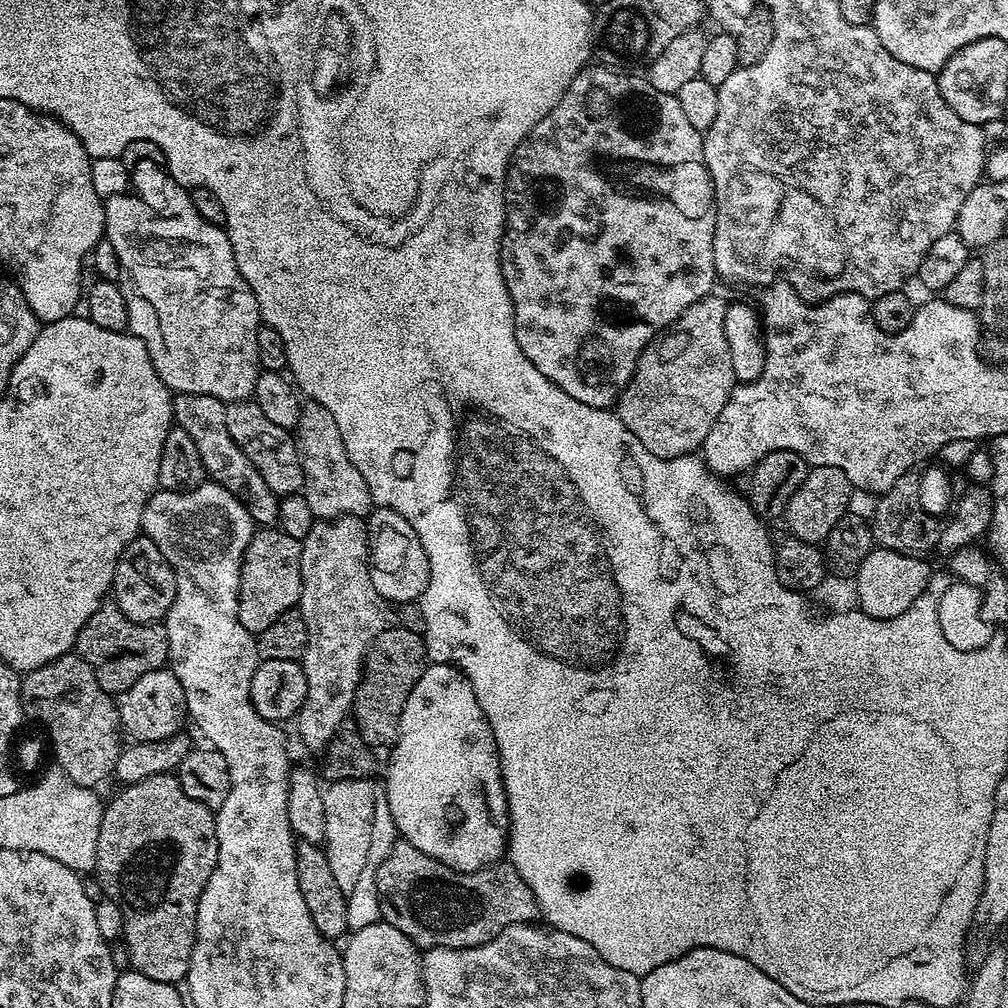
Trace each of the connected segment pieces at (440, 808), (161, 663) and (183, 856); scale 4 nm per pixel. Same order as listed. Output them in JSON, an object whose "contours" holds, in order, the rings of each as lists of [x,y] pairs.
{"contours":[[[[427,665],[402,707],[400,732],[390,753],[386,795],[403,840],[456,872],[489,868],[505,859],[508,796],[500,773],[500,755],[490,722],[486,722],[472,684],[459,668]]],[[[108,602],[90,614],[86,626],[82,626],[78,634],[74,652],[95,670],[102,690],[119,694],[134,686],[142,674],[150,674],[150,670],[158,670],[168,664],[168,635],[163,623],[130,622],[115,603]]],[[[154,774],[154,778],[142,778],[142,782],[121,787],[121,792],[112,801],[103,805],[101,829],[98,830],[97,858],[94,876],[100,879],[100,888],[116,903],[120,911],[120,920],[124,923],[124,944],[128,947],[128,960],[135,971],[146,974],[146,978],[154,978],[158,982],[179,985],[187,977],[190,966],[190,954],[196,941],[196,915],[198,902],[202,898],[202,890],[206,890],[206,882],[210,882],[210,874],[216,869],[218,862],[218,834],[216,833],[216,817],[213,809],[202,806],[202,802],[194,802],[186,790],[182,790],[179,775]]]]}

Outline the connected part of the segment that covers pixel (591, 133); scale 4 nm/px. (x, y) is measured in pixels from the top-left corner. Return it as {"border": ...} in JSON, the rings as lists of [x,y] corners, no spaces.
{"border":[[[586,66],[578,73],[574,82],[570,82],[570,86],[566,86],[566,94],[562,94],[562,98],[558,98],[558,106],[554,106],[554,110],[550,110],[550,114],[546,114],[546,118],[542,118],[542,122],[538,122],[538,126],[534,126],[534,130],[530,130],[530,134],[526,134],[526,138],[518,146],[518,150],[514,150],[512,160],[508,164],[508,176],[504,180],[505,214],[504,230],[500,241],[500,269],[502,270],[502,278],[506,282],[506,290],[510,294],[512,313],[514,314],[514,330],[518,338],[518,346],[522,346],[522,354],[526,354],[526,358],[530,358],[530,362],[534,362],[536,369],[550,382],[554,382],[554,386],[566,390],[566,394],[570,394],[570,398],[578,398],[578,402],[586,402],[586,406],[611,409],[624,387],[630,382],[638,358],[645,346],[665,330],[671,329],[680,319],[680,315],[690,306],[694,306],[694,302],[698,302],[704,296],[713,295],[715,288],[712,287],[715,286],[716,280],[718,281],[716,263],[714,262],[716,192],[712,188],[712,179],[704,161],[703,135],[698,130],[694,130],[693,124],[688,121],[685,112],[682,111],[682,106],[678,106],[678,98],[675,95],[666,94],[662,90],[654,90],[654,86],[650,86],[650,82],[643,75],[627,76],[629,74],[627,71],[617,70],[611,66],[592,67]]]}

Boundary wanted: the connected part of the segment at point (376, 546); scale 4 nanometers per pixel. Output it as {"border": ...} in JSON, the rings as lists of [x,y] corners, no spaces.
{"border":[[[373,507],[366,517],[368,526],[368,567],[370,578],[377,594],[385,602],[393,605],[410,604],[419,601],[426,590],[426,582],[430,582],[430,562],[426,558],[426,550],[422,550],[422,542],[418,542],[418,534],[414,534],[414,526],[389,508]]]}

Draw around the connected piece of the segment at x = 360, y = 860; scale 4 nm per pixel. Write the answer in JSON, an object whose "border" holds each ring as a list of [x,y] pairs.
{"border":[[[352,779],[333,781],[324,791],[323,805],[326,806],[326,834],[324,849],[330,870],[337,879],[338,887],[348,895],[354,890],[362,869],[366,866],[367,851],[370,850],[371,827],[377,791],[372,780]]]}

